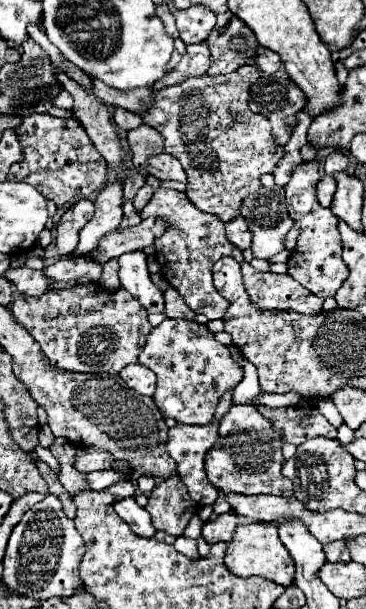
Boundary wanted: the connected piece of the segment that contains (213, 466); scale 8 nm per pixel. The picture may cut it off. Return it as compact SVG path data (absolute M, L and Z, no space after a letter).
M232 406L230 412L220 422L220 442L210 448L210 452L204 458L208 480L226 492L240 492L240 494L282 494L286 490L286 496L292 496L292 482L282 476L282 442L276 432L272 432L272 424L260 416L256 406Z

